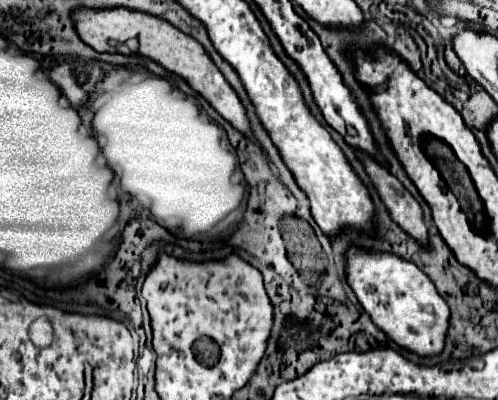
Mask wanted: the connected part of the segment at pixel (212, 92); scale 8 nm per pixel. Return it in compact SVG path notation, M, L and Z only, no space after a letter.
M81 9L75 13L75 27L79 37L91 45L99 53L121 53L121 55L141 55L149 57L151 61L159 63L163 69L179 75L187 81L187 85L201 93L201 97L225 119L229 121L237 131L241 131L245 137L257 143L247 111L243 103L239 101L235 89L227 83L223 73L217 69L217 65L211 61L211 57L205 53L203 45L195 41L193 37L185 35L183 31L175 29L173 25L167 25L167 21L151 17L147 13L133 13L131 9Z

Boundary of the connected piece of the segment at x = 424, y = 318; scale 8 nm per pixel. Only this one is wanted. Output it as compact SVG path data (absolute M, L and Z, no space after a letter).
M349 249L347 281L363 309L369 313L371 321L393 343L411 353L417 353L419 357L433 357L443 351L449 329L449 307L429 277L417 265L391 253L383 255Z

